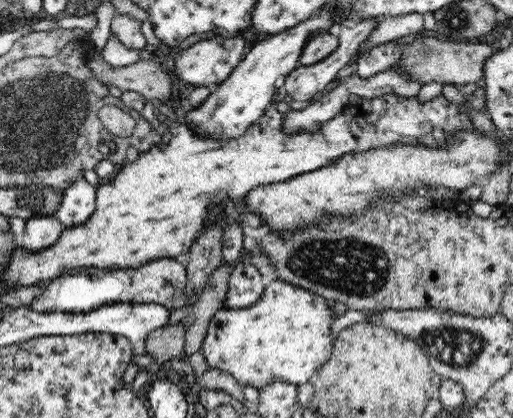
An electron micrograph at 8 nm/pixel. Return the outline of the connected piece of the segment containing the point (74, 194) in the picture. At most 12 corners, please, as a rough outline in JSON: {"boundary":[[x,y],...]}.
{"boundary":[[82,178],[64,189],[56,218],[64,228],[94,213],[96,187]]}

